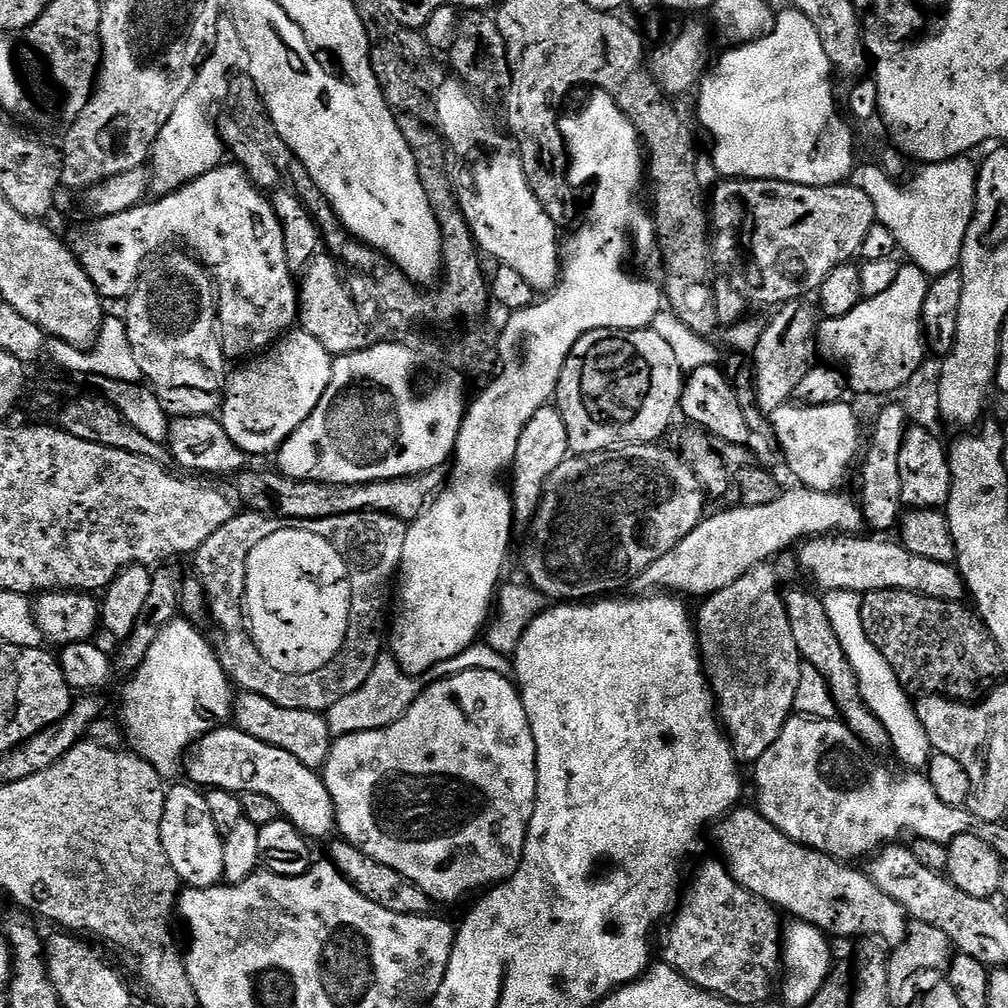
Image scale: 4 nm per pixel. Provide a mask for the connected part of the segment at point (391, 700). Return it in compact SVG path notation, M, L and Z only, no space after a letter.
M477 642L468 647L462 654L458 654L452 659L447 659L446 662L436 663L423 676L414 677L406 675L390 654L382 654L376 660L375 668L371 671L370 678L363 683L363 686L354 694L343 696L326 712L328 728L334 738L384 728L386 725L394 723L398 717L404 716L409 706L421 696L429 684L465 673L466 670L474 669L489 670L491 673L510 678L514 672L514 664L507 655L496 652L486 642Z

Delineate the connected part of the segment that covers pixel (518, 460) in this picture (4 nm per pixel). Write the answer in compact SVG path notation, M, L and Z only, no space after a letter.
M545 406L526 422L526 430L522 430L522 438L518 438L518 450L512 460L510 477L510 495L512 498L512 511L517 525L531 525L532 517L540 508L540 499L544 493L544 484L562 466L562 462L568 459L568 435L566 434L566 422L562 422L562 414L555 406Z

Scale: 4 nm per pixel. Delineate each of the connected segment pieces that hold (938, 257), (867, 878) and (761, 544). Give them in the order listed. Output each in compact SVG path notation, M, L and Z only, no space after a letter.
M962 155L946 162L925 164L905 188L903 183L886 175L879 163L861 163L852 169L850 182L858 186L858 190L870 194L877 221L894 234L899 251L904 251L907 259L930 278L957 271L960 267L966 230L970 230L976 209L978 164L968 159L972 158Z
M744 807L733 808L723 820L715 825L715 828L716 844L721 852L719 855L733 878L746 891L752 893L756 899L771 904L781 913L789 912L789 917L813 924L815 928L822 929L832 938L835 936L879 938L892 946L899 946L903 943L909 935L910 917L898 902L894 902L889 896L882 894L882 890L878 890L878 886L867 871L859 872L856 869L859 867L851 863L836 860L825 852L819 852L786 838L786 834L782 834L778 826L766 822L766 818L755 807Z
M801 484L794 486L781 491L779 497L768 504L741 504L738 508L707 515L678 546L632 581L631 593L641 596L669 592L707 598L732 585L757 565L767 563L793 543L794 546L801 540L833 532L857 535L865 529L864 513L853 497L850 499L842 492L810 490Z

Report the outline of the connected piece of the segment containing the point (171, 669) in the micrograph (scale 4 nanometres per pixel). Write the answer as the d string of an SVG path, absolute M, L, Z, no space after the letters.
M177 618L168 623L154 638L146 658L140 667L131 673L128 689L124 692L124 722L126 744L135 755L141 756L158 774L165 778L181 775L184 753L196 743L200 737L213 732L215 728L225 727L234 712L234 684L224 672L217 651L208 645L208 640L200 636L195 623Z

